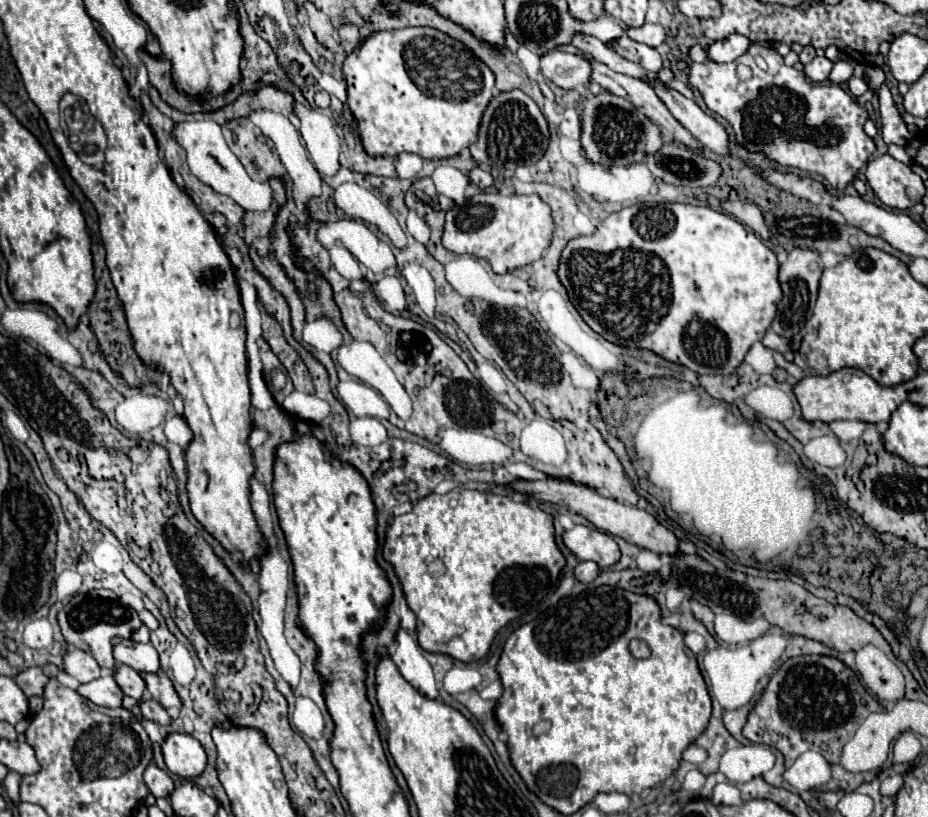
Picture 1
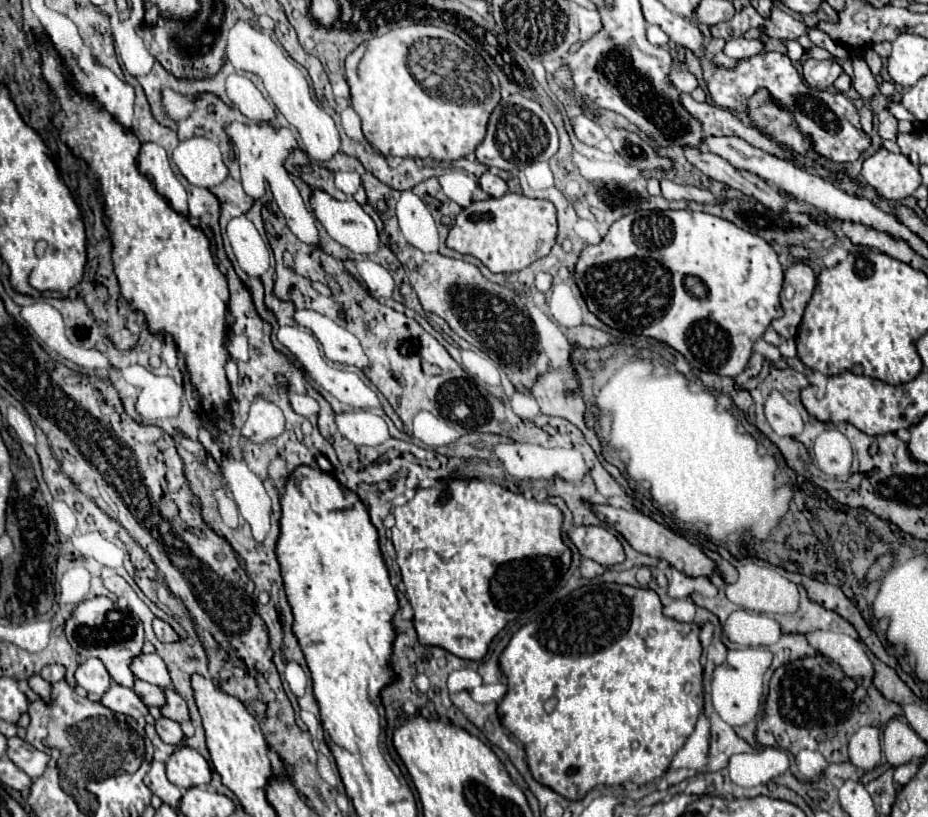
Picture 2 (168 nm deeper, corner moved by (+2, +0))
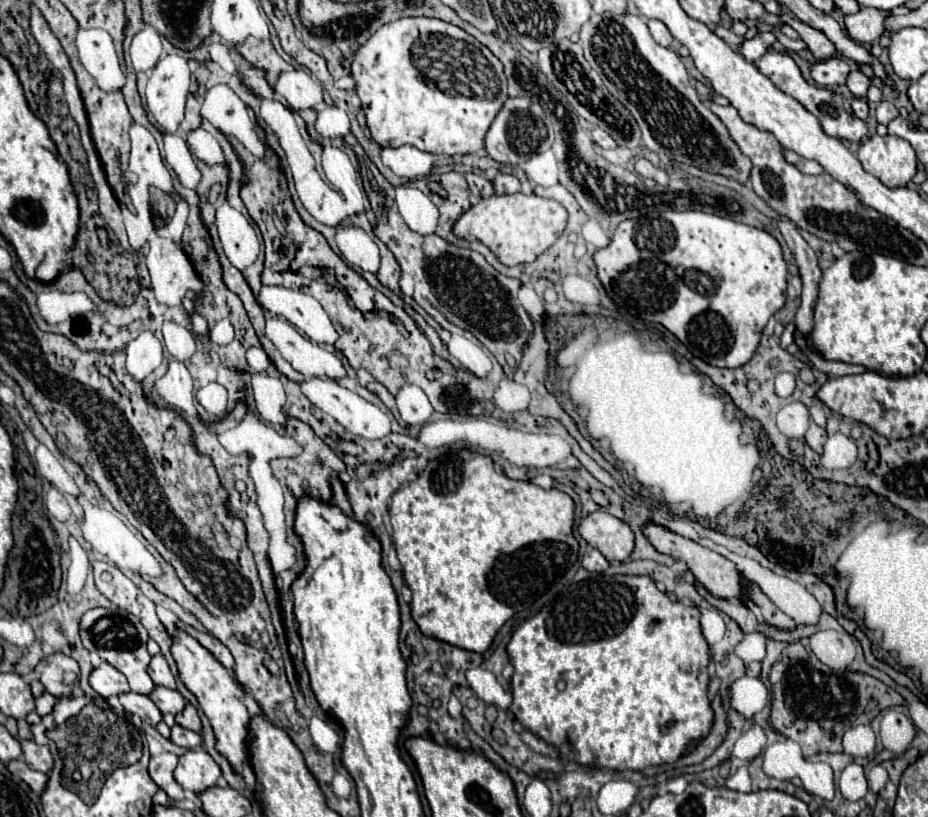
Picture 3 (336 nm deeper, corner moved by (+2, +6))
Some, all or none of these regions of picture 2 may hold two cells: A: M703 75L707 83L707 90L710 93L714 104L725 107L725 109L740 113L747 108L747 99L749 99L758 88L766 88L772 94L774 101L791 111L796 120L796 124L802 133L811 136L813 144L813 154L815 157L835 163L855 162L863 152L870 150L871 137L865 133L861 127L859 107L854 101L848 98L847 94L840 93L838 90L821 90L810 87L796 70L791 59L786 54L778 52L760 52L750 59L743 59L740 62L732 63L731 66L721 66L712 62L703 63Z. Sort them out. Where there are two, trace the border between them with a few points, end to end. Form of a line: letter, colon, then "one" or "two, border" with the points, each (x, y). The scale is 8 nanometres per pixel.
A: one

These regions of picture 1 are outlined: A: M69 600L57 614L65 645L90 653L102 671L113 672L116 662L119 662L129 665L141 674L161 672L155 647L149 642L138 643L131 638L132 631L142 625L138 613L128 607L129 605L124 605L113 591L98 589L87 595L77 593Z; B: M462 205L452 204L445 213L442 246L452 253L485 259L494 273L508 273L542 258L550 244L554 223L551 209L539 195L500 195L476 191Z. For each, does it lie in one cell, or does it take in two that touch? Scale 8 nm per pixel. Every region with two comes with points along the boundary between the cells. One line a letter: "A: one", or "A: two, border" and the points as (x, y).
A: two, border (130, 638), (124, 638), (112, 648), (112, 656), (117, 661)
B: one

